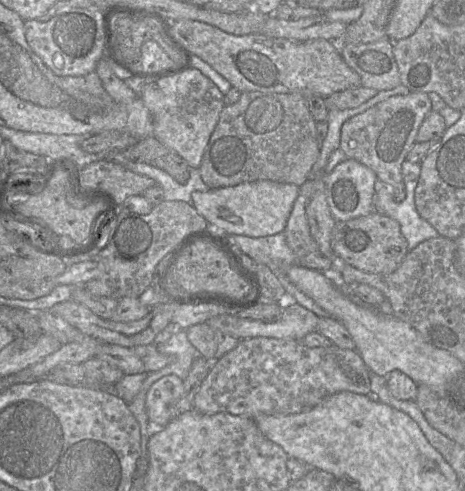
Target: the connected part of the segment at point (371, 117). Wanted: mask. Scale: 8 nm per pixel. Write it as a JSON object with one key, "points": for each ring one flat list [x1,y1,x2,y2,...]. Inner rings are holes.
{"points":[[425,92,391,96,344,122,340,148,347,158,354,159,374,171,378,182,391,185,396,201,401,202,405,198,401,166,416,143,422,122,431,111,431,100]]}

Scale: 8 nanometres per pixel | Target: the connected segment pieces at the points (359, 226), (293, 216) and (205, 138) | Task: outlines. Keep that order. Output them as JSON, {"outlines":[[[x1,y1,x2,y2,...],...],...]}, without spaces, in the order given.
{"outlines":[[[374,210,366,216,336,222,332,234,332,249,333,256,358,270,372,274,394,272,409,252,399,223]],[[308,179,299,187,299,195,294,202,284,230,286,243,293,252,296,264,326,272,333,265,333,257,324,256,310,234,306,206,314,193,314,181]],[[192,68,180,74,153,80,137,95,149,110,153,122,153,136,162,144,175,151,191,168,199,168,202,158,217,125,220,112,225,107,224,95,218,87,199,70]]]}

